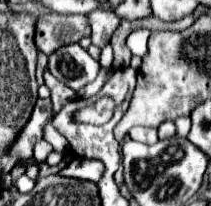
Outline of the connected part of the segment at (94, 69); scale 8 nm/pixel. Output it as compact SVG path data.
M74 43L74 45L64 45L62 49L56 49L56 53L48 57L48 71L66 87L78 91L86 83L96 79L100 65L96 59L88 55L86 49Z

